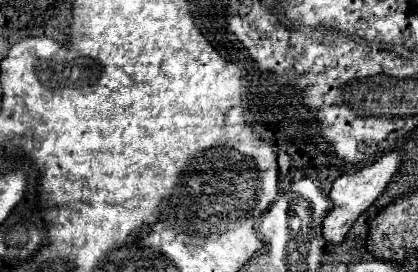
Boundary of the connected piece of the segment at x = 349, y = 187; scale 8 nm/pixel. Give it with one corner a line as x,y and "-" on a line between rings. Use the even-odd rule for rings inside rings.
390,152
386,156
382,156
380,160
376,160
370,166
364,166
360,170
356,170
354,174
342,174
330,190
330,200
332,200
332,212
328,212
328,216
324,218
322,230
324,230
324,238
330,244
342,244
350,226
356,222
356,218
374,204
374,200
384,192
388,180
396,174
396,170
400,168
400,154
398,152

